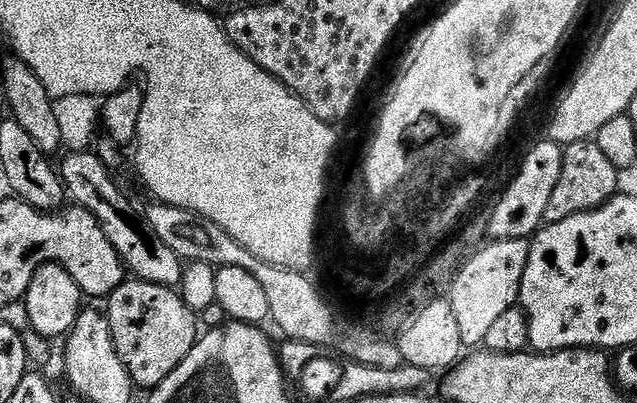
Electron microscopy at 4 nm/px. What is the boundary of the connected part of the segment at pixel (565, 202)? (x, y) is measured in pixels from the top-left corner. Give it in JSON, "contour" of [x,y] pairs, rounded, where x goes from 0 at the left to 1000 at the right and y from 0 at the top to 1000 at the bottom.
{"contour":[[[931,345],[906,347],[887,360],[882,372],[879,452],[873,452],[867,491],[860,491],[860,521],[854,521],[856,553],[885,551],[885,541],[898,541],[912,526],[926,526],[931,516],[945,514],[972,474],[970,437],[973,422]]]}

